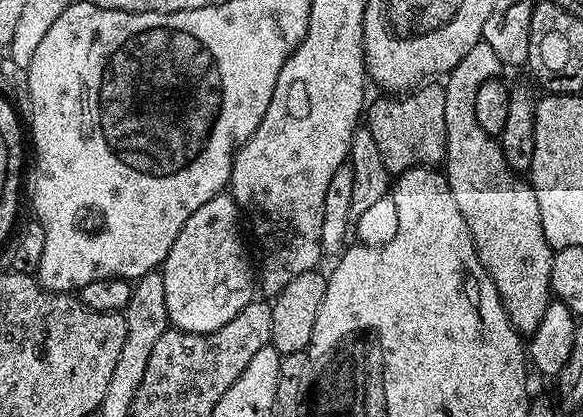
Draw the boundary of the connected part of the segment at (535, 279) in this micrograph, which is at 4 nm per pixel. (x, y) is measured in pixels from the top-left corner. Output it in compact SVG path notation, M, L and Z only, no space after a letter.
M482 39L461 58L461 63L446 74L443 90L445 91L445 147L447 160L445 176L449 183L449 191L453 191L453 199L457 199L457 208L465 215L465 223L473 235L473 243L489 279L497 287L501 295L501 303L509 315L515 330L521 335L530 335L537 331L537 323L541 323L541 315L545 315L545 307L551 304L551 258L553 250L545 239L545 231L541 227L541 207L537 207L537 195L533 191L530 180L514 173L505 163L505 155L501 151L498 140L490 137L477 123L477 90L487 81L496 80L504 68L501 59L497 59L493 47Z

